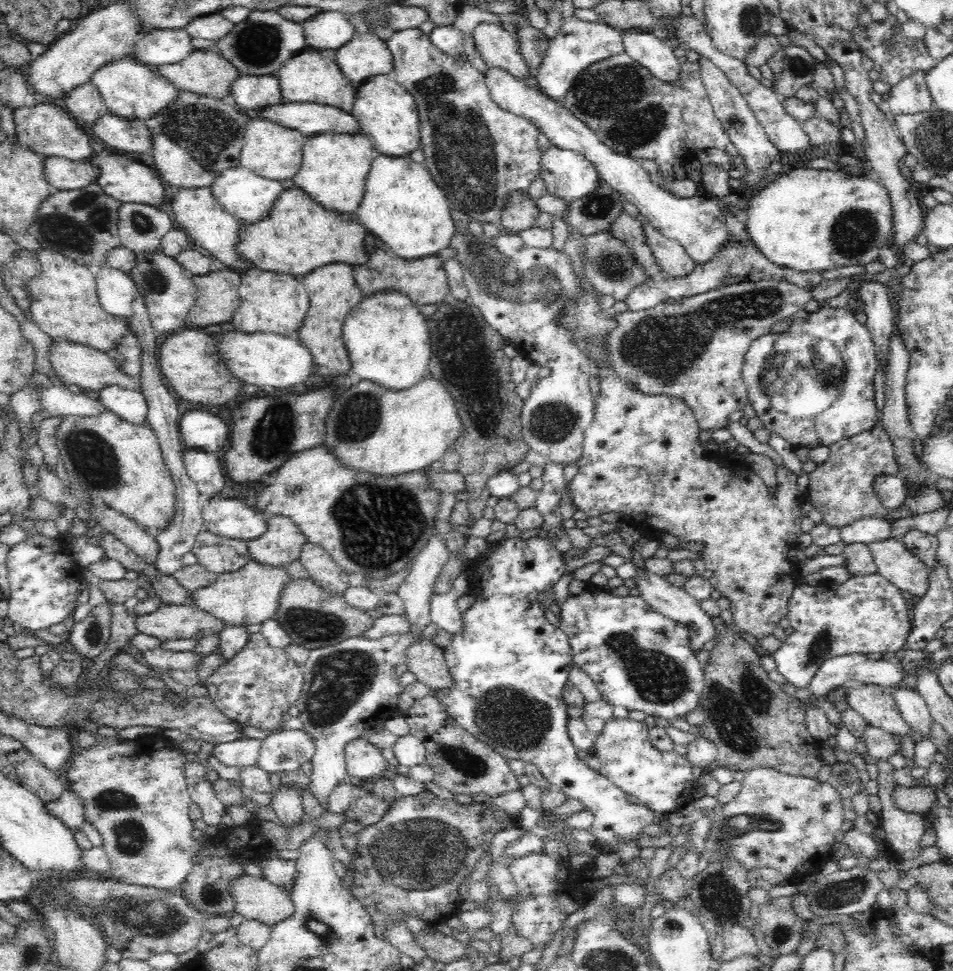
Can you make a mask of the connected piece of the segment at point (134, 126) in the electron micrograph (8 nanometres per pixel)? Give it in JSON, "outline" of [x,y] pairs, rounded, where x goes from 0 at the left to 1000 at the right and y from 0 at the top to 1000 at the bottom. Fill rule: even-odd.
{"outline":[[[113,115],[105,118],[94,133],[109,148],[126,157],[149,159],[161,152],[159,137],[152,125],[129,123]]]}

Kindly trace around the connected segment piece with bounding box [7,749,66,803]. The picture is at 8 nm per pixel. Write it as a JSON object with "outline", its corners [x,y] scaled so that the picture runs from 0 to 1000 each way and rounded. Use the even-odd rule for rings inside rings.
{"outline":[[[27,772],[10,774],[7,781],[19,797],[20,806],[47,827],[61,824],[69,814],[63,797],[46,790]]]}

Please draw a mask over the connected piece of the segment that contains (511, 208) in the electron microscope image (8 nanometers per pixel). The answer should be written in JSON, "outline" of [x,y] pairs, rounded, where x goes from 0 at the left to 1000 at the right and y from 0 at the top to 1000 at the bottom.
{"outline":[[[541,197],[535,200],[526,221],[527,237],[537,241],[561,234],[562,227],[568,220],[568,215],[552,198]]]}

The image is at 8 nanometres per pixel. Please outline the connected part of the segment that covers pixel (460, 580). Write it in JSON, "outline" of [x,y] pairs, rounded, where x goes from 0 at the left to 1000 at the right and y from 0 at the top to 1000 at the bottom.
{"outline":[[[487,587],[477,595],[475,605],[468,612],[453,612],[451,614],[452,641],[472,653],[481,653],[487,645],[487,635],[478,620],[483,614],[491,611],[491,608],[493,608],[493,599]]]}

